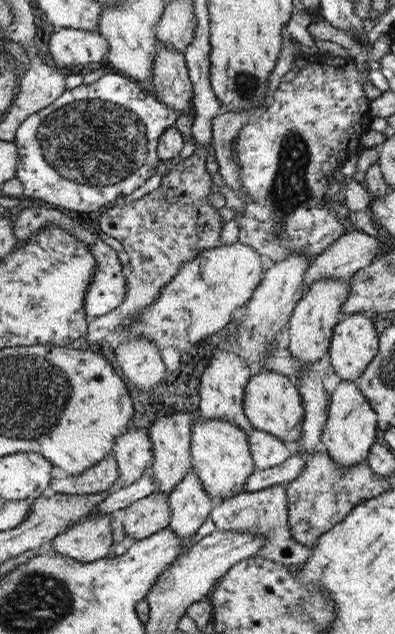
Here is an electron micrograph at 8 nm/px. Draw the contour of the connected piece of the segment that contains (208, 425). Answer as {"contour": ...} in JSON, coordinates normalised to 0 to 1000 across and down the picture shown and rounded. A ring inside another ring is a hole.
{"contour":[[[499,659],[486,667],[486,740],[547,793],[620,776],[620,760],[648,738],[618,677],[572,661]]]}

